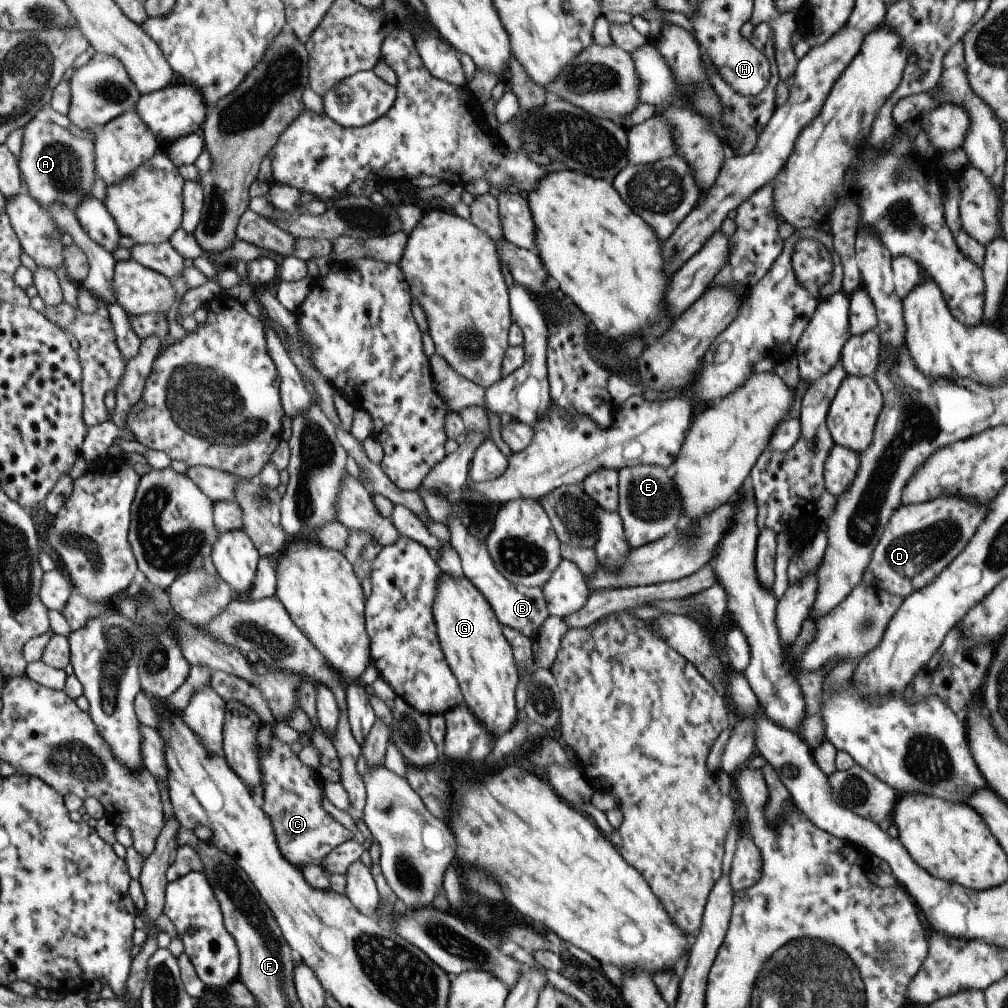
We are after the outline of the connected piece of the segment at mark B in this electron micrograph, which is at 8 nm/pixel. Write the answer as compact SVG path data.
M455 510L449 514L445 526L449 533L447 541L460 558L462 576L483 595L501 626L518 630L521 634L533 638L542 622L549 616L542 590L537 587L513 584L499 574L483 542L468 533Z

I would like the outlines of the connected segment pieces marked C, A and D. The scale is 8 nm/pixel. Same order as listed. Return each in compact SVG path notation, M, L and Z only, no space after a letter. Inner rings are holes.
M272 736L272 739L270 740L270 745L269 745L268 750L267 750L267 751L261 751L261 750L258 748L258 751L260 752L260 758L261 758L260 776L263 776L263 786L262 786L263 792L262 792L261 803L259 803L259 804L260 804L260 807L263 809L263 812L269 817L269 820L271 821L272 831L273 831L273 834L275 835L275 840L276 840L276 843L277 843L279 852L290 862L291 865L296 866L299 870L300 870L300 868L301 868L303 865L308 865L308 864L319 865L319 864L320 864L320 860L321 860L332 848L335 848L337 845L340 845L342 842L345 842L345 841L347 841L347 840L349 841L349 838L350 838L350 839L352 838L352 834L351 834L347 829L345 829L341 824L339 824L339 822L335 821L329 814L327 814L327 812L323 811L323 808L322 808L321 805L320 805L321 795L323 796L323 794L322 794L322 789L321 789L321 781L317 778L316 770L312 770L312 769L310 769L308 766L305 766L304 764L301 764L301 761L297 758L297 755L296 755L295 753L291 752L291 750L289 749L289 746L288 746L288 745L286 745L285 743L281 744L277 739L275 739L275 738Z
M33 118L24 124L16 163L27 186L27 194L37 200L41 207L46 205L43 208L58 202L73 211L81 197L91 195L90 186L95 176L93 143L71 136L64 127L51 121Z
M941 495L927 502L899 505L873 547L860 582L904 599L928 585L960 554L981 524L987 506L968 503L956 495Z

